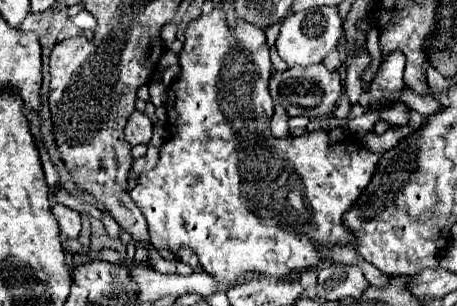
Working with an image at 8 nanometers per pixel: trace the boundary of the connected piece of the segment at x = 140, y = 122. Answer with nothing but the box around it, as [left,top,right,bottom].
[124,110,152,146]

